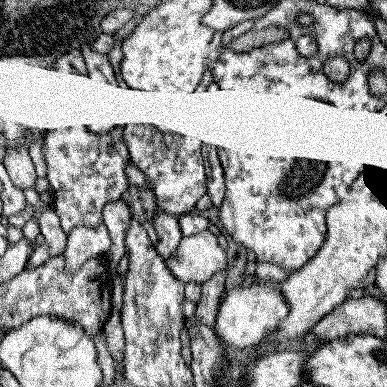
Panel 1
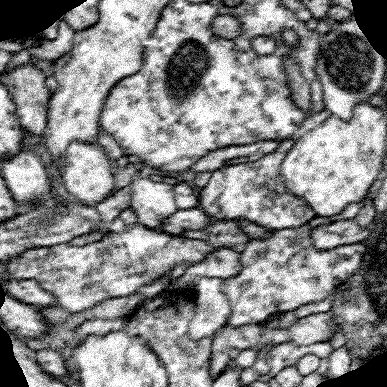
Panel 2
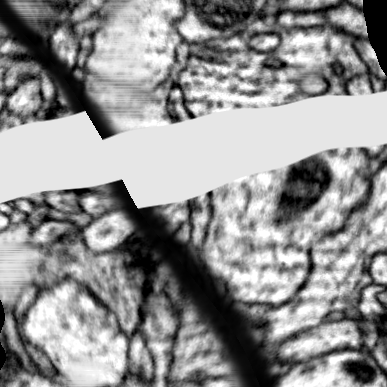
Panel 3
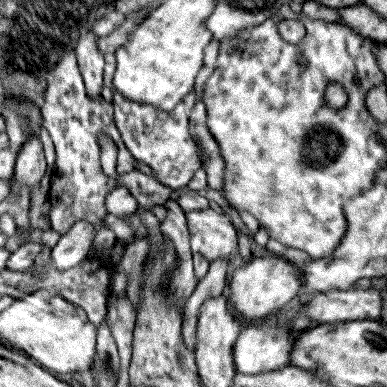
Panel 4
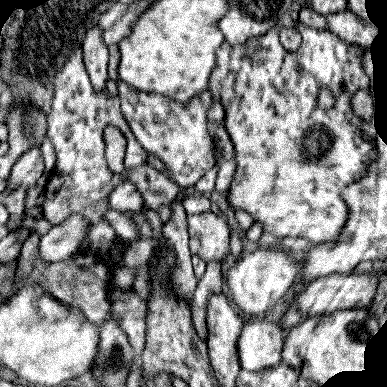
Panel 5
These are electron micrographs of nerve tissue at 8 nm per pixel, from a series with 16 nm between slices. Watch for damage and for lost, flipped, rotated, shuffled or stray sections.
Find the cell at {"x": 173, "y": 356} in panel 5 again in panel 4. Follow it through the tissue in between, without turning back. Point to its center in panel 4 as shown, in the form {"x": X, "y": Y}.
{"x": 158, "y": 358}

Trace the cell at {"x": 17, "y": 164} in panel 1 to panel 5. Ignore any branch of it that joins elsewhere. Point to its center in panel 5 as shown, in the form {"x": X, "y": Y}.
{"x": 26, "y": 172}

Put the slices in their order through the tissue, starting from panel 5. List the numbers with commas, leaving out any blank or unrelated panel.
5, 4, 3, 2, 1

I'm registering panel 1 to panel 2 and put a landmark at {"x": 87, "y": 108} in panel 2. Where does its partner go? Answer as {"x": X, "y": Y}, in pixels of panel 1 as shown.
{"x": 317, "y": 274}

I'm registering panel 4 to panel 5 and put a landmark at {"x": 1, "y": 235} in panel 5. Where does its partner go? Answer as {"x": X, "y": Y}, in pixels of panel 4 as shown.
{"x": 12, "y": 249}

